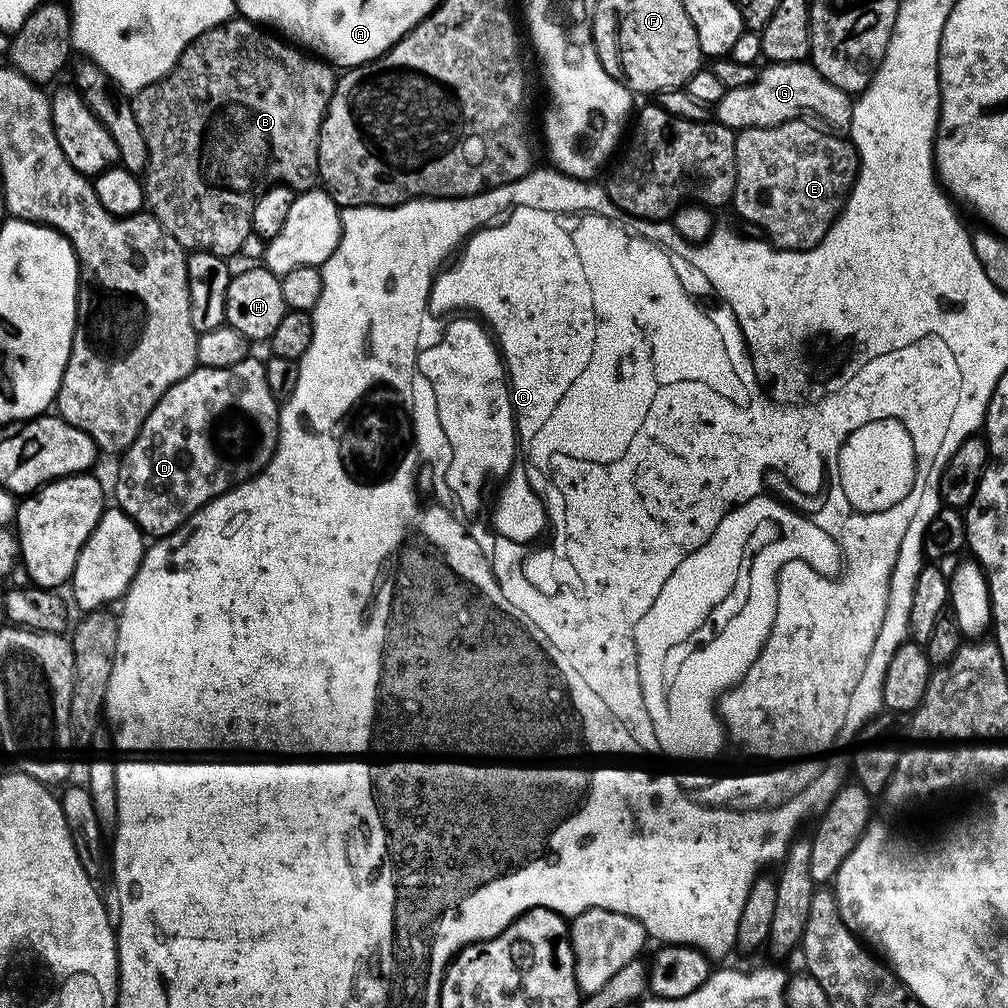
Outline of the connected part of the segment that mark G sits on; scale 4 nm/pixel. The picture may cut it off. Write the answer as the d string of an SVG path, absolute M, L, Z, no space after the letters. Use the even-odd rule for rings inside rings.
M799 60L785 64L769 63L764 67L759 69L756 80L748 85L725 91L721 100L714 105L714 116L719 123L739 130L778 126L782 122L801 118L815 118L821 125L831 126L836 130L851 129L853 97L838 90L838 86L826 82L826 78L818 74L811 62Z

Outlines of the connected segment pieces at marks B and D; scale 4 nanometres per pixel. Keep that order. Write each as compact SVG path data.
M243 18L225 20L224 23L203 32L194 42L190 42L190 46L186 46L186 50L180 55L178 62L171 68L167 76L163 76L156 84L138 90L131 97L134 118L138 118L138 130L142 130L142 138L146 138L148 166L143 173L142 183L146 208L150 215L185 250L213 252L225 258L232 258L232 255L235 257L239 253L242 242L246 242L246 238L253 235L254 206L267 188L284 184L299 194L317 187L320 175L318 170L320 127L324 121L326 110L330 106L330 98L334 94L338 79L337 73L335 71L332 73L332 71L334 68L329 61L317 58L315 55L293 46L287 39L273 34L267 27Z
M249 358L229 368L198 366L162 394L146 422L142 422L138 438L119 457L115 503L149 537L169 536L214 498L263 472L280 442L280 409L259 359Z

